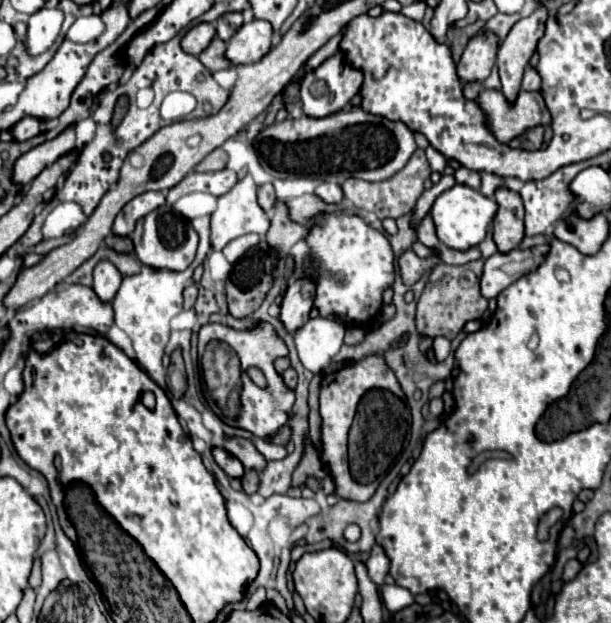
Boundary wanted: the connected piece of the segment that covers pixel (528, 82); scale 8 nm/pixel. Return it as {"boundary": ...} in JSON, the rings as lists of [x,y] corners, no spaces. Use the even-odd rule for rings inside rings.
{"boundary":[[[528,68],[524,72],[522,90],[540,90],[540,76],[538,76],[538,72],[534,68]]]}

